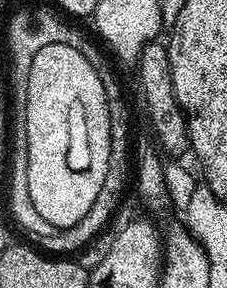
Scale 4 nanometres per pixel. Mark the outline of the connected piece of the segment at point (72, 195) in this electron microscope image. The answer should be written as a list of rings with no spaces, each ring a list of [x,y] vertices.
[[[53,44],[37,47],[37,55],[29,68],[28,101],[24,121],[28,133],[29,195],[36,211],[56,229],[77,225],[97,201],[97,193],[110,167],[110,123],[112,108],[107,105],[102,84],[104,76],[82,55],[68,45]]]

